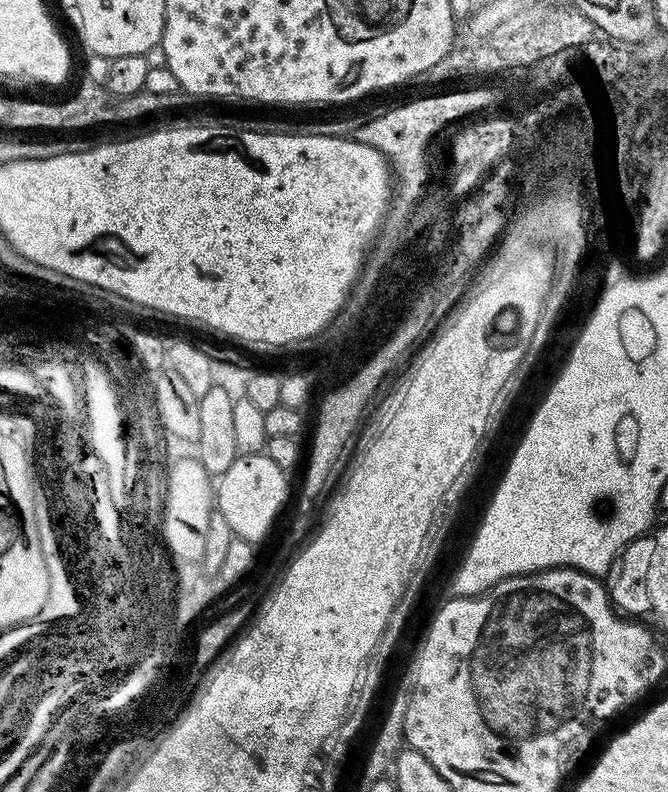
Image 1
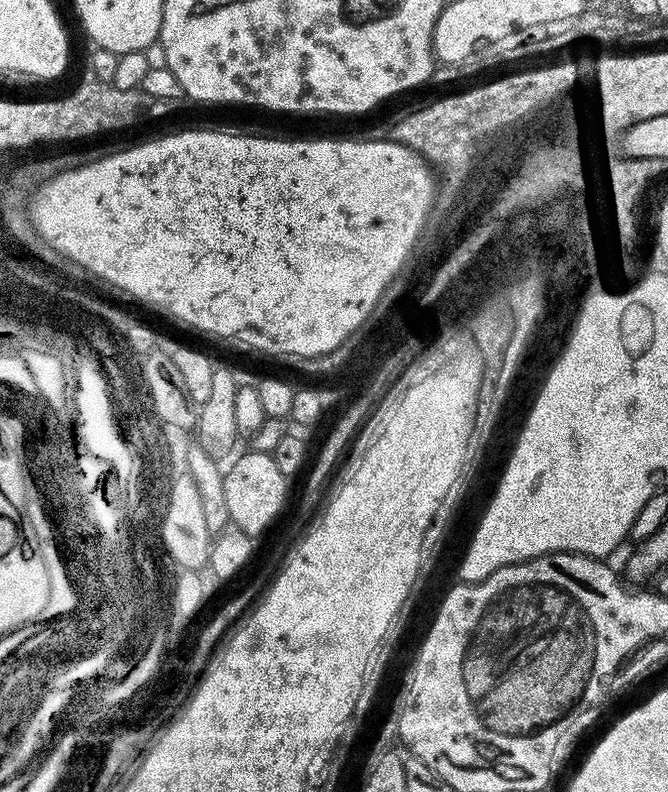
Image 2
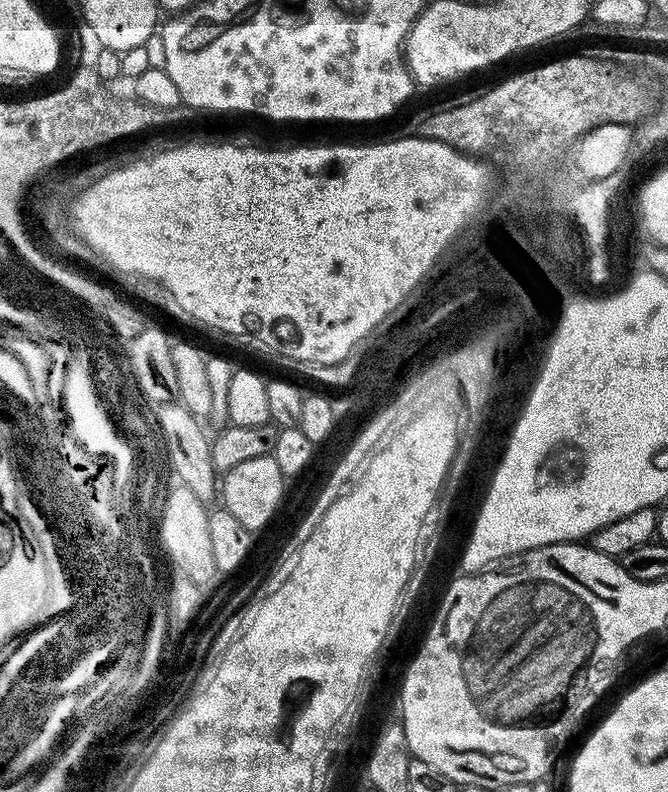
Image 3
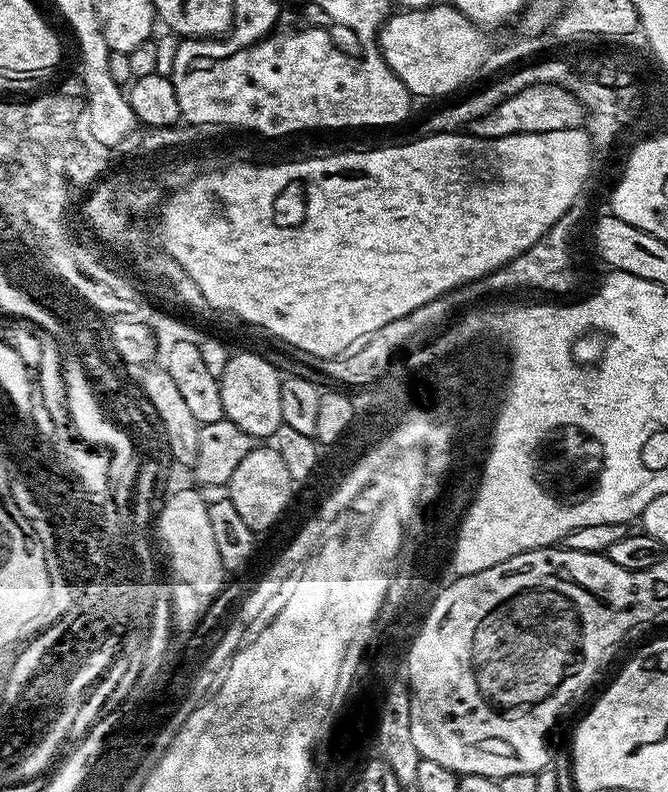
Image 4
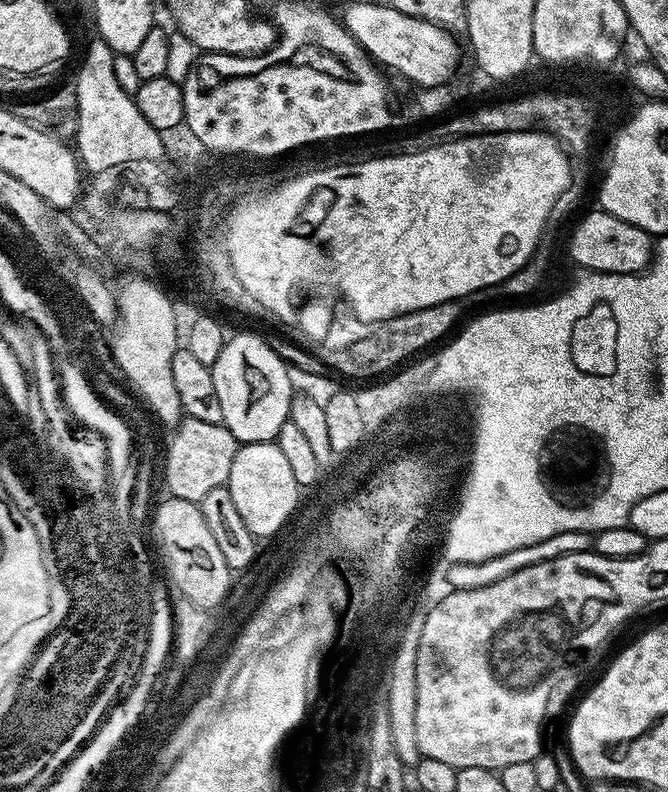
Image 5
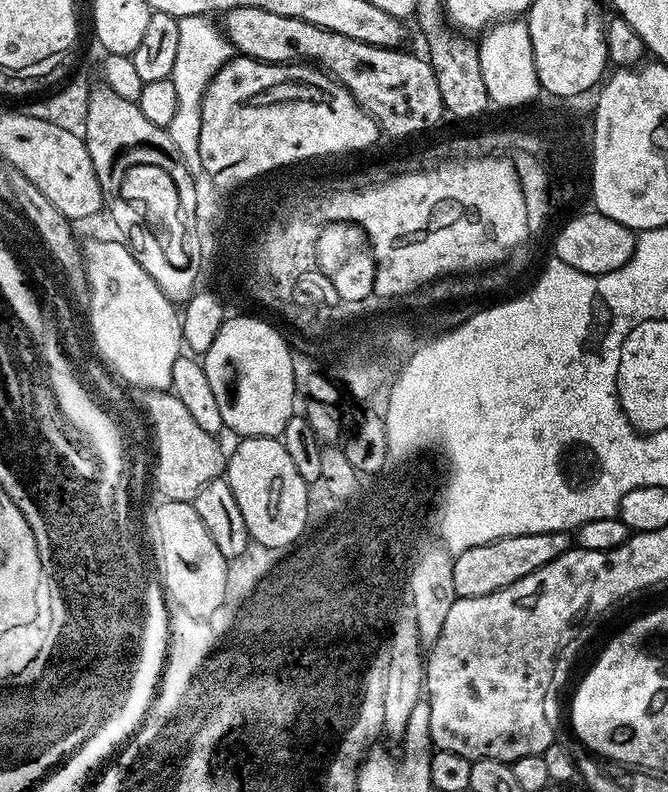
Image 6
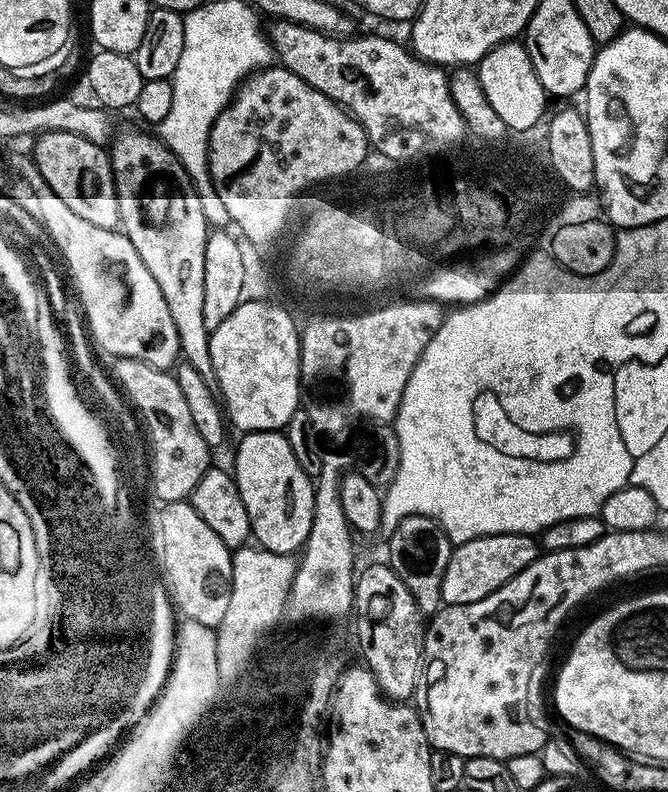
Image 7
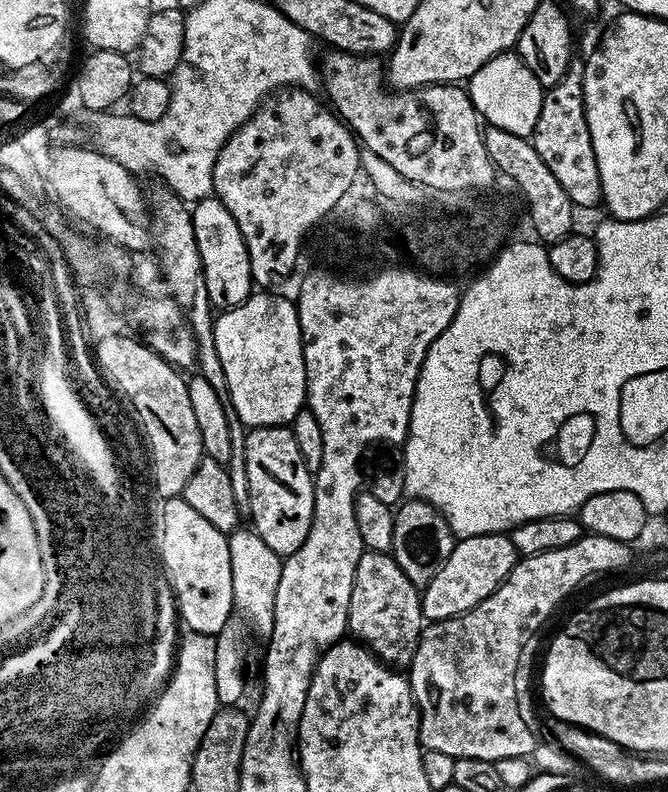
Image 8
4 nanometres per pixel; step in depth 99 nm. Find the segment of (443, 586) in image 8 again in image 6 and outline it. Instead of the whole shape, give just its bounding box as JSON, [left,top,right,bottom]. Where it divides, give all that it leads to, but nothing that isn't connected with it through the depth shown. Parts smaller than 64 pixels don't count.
[452,532,574,598]

